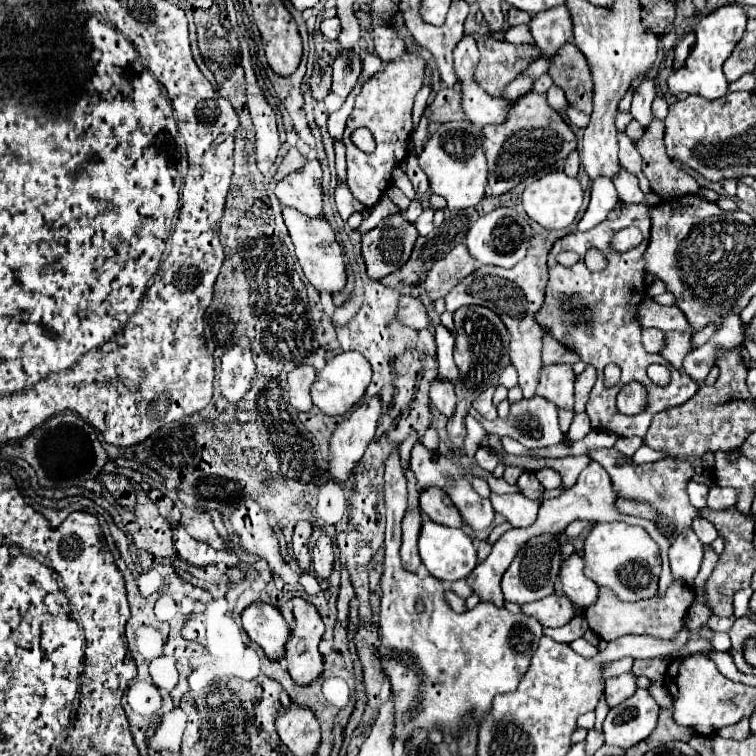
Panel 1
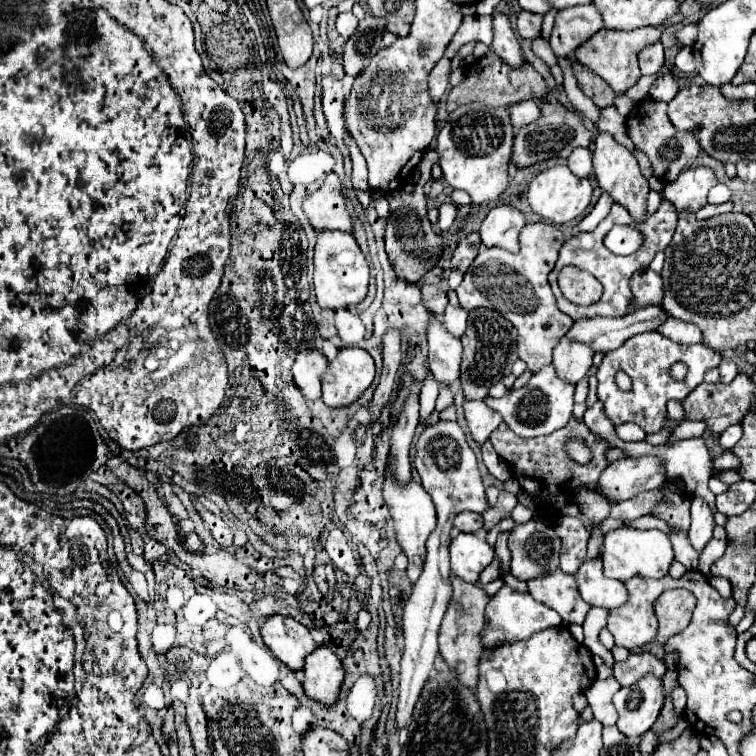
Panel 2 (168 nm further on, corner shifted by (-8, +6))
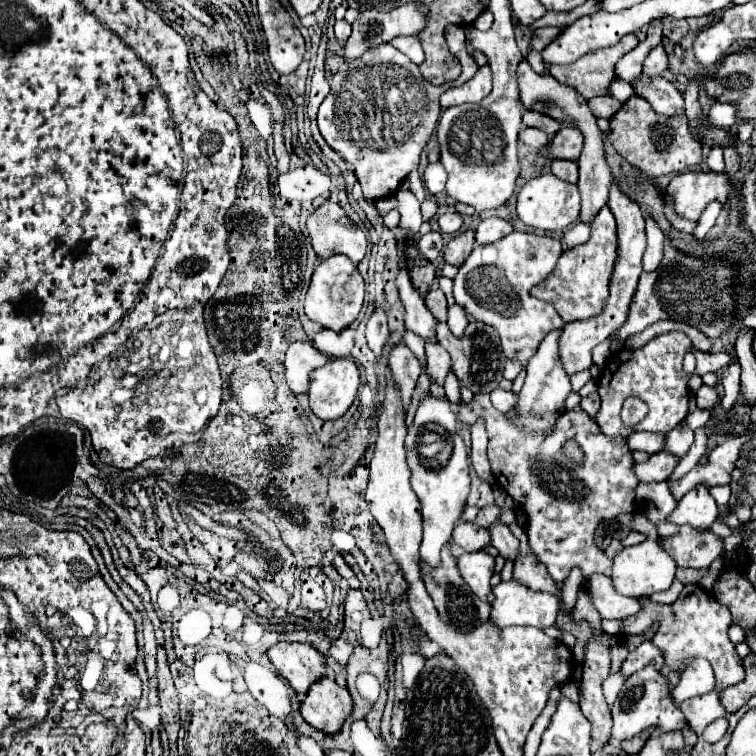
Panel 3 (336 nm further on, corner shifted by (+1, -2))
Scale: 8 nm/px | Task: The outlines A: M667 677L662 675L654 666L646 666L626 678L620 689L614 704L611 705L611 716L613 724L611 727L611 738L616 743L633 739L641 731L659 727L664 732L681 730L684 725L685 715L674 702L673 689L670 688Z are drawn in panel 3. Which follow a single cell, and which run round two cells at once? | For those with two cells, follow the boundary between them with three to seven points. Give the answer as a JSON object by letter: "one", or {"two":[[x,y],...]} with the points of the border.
{"A":"one"}

